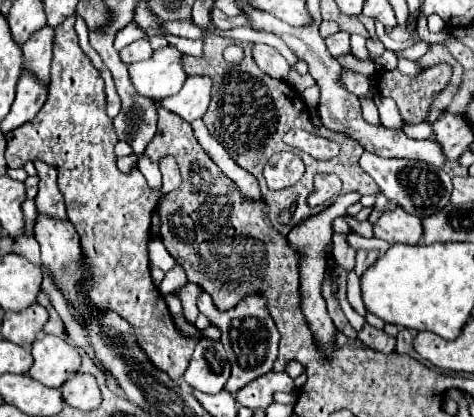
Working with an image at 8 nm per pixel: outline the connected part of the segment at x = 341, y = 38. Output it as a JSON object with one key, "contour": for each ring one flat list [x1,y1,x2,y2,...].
{"contour":[[339,31,339,33,331,35,331,37,327,37,327,39,325,39,325,45,329,47,329,53,331,53,333,57,349,55,349,53,351,53,349,37,351,37,351,35,349,35,349,33,345,33,345,31]]}

